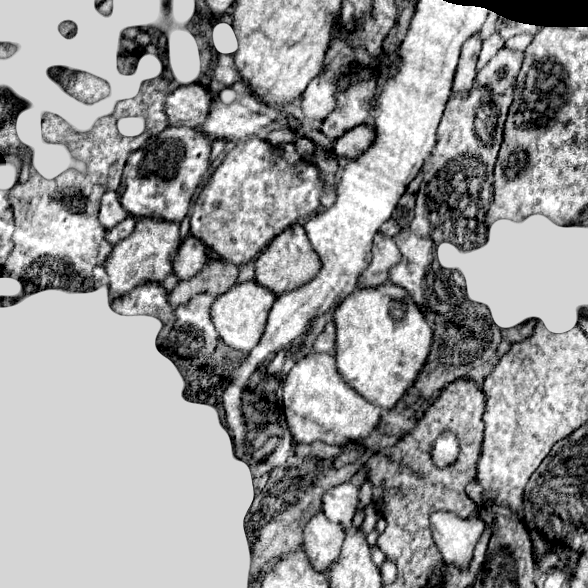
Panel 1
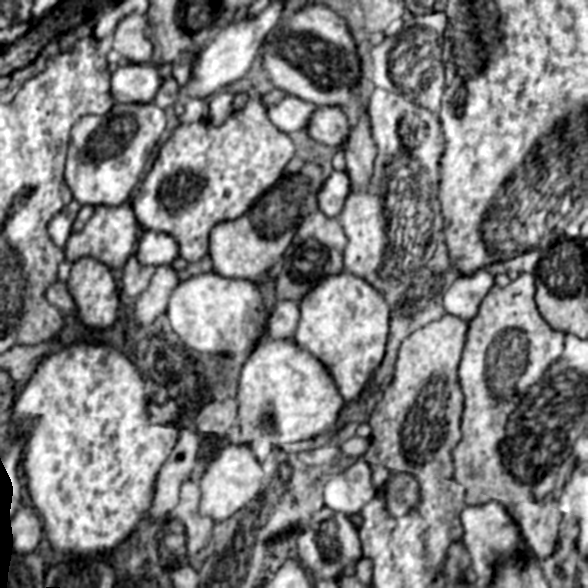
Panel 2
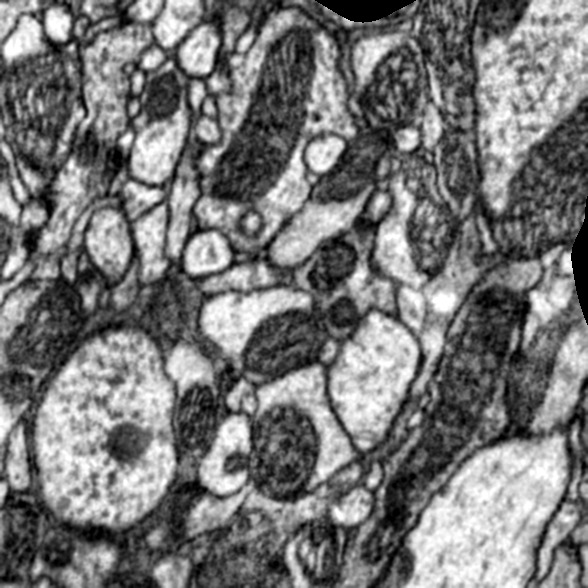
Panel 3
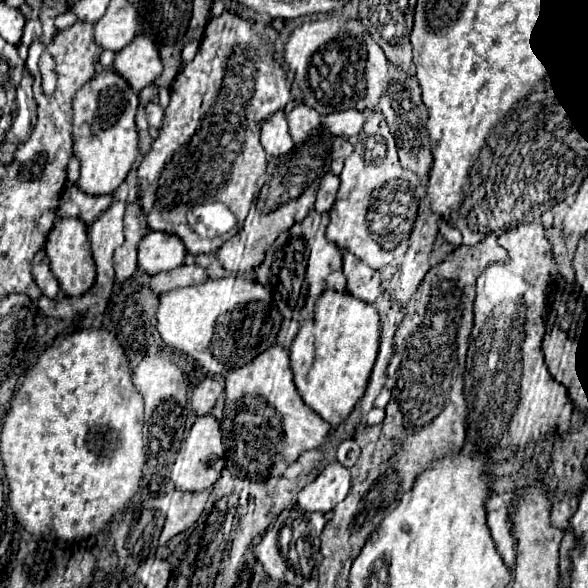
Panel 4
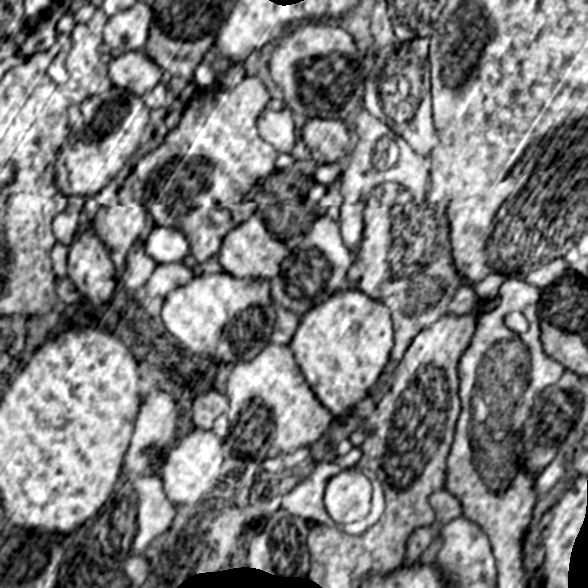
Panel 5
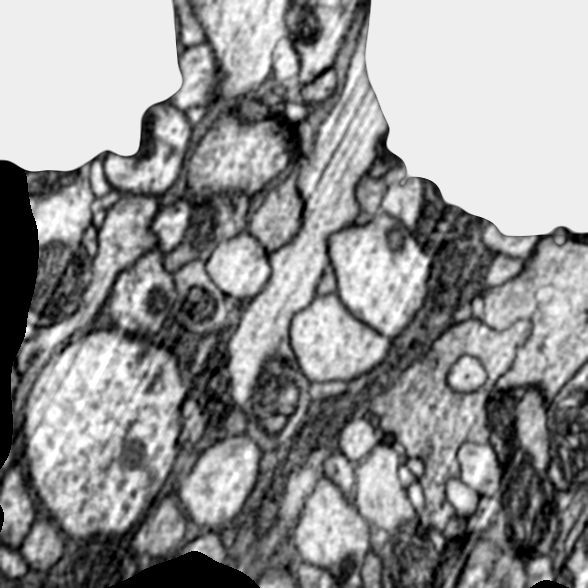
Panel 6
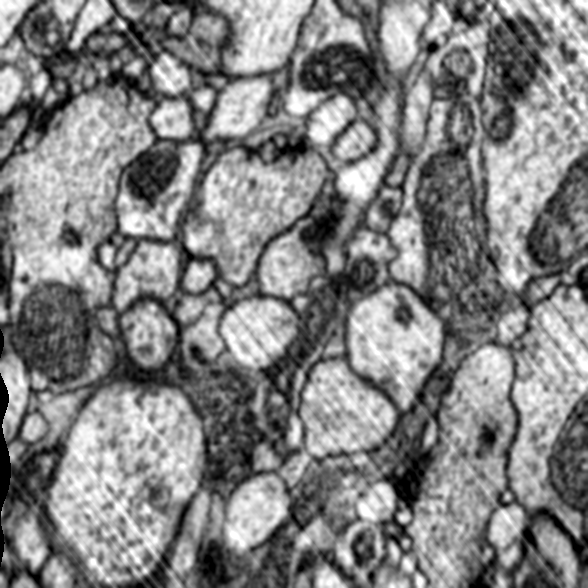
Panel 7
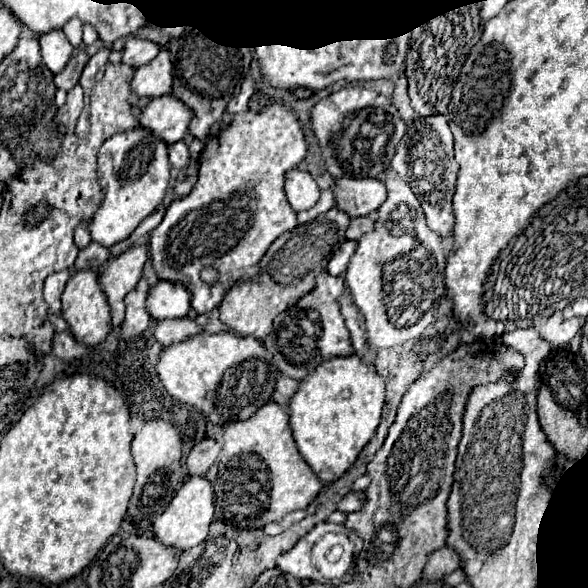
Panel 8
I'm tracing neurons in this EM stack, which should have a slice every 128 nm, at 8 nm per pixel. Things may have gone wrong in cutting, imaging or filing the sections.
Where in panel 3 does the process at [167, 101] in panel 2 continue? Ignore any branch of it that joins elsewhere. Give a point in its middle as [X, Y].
[208, 131]

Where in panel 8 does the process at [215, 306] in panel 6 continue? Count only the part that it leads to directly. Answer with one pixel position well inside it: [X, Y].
[170, 331]

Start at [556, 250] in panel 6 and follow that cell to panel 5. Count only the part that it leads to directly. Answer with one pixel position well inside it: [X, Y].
[503, 372]

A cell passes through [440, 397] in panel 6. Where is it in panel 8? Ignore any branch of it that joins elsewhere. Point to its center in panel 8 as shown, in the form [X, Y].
[406, 518]

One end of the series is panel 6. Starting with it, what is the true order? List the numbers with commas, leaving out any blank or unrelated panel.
6, 1, 7, 2, 5, 8, 4, 3

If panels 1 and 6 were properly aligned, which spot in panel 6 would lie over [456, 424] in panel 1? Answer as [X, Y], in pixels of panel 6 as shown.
[468, 356]

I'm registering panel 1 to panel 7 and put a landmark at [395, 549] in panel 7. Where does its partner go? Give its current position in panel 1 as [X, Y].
[360, 556]

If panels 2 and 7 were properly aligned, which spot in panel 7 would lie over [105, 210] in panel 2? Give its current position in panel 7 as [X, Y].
[156, 241]

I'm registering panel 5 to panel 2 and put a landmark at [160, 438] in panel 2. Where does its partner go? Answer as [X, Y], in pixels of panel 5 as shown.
[119, 426]

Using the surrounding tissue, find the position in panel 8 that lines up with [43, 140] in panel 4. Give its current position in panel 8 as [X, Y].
[74, 176]

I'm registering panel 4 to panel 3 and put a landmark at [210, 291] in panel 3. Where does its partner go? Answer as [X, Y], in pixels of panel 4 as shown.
[174, 288]

